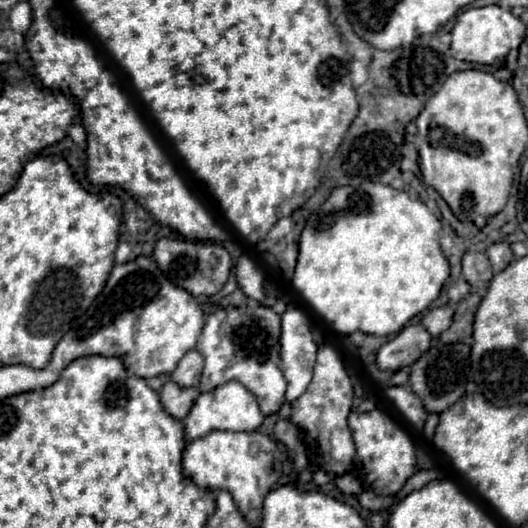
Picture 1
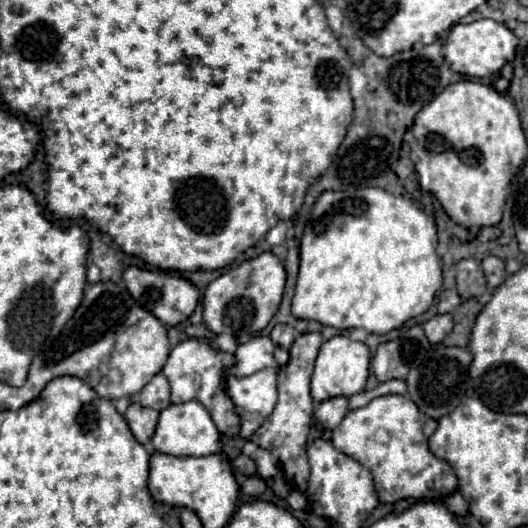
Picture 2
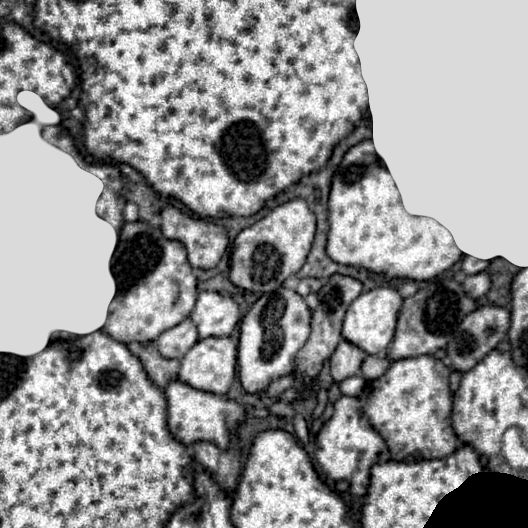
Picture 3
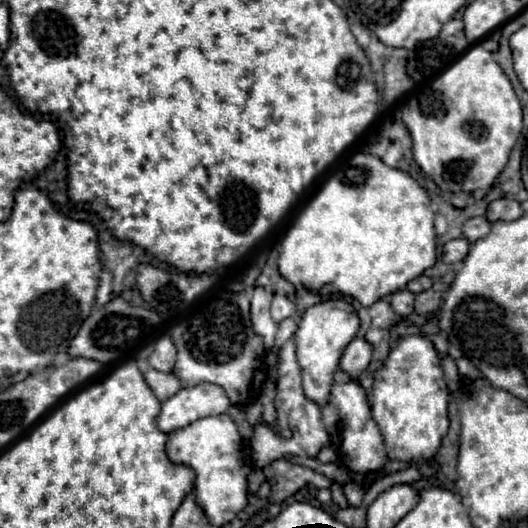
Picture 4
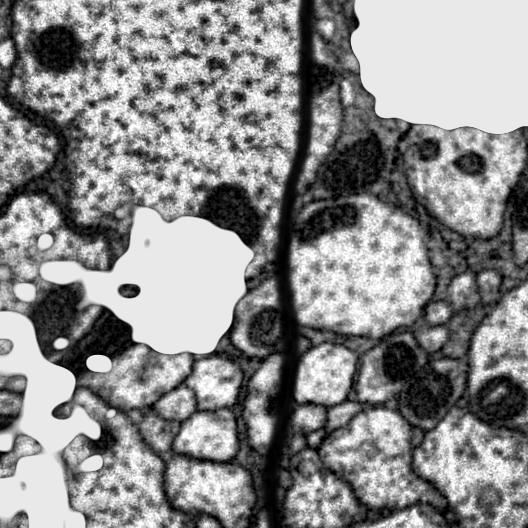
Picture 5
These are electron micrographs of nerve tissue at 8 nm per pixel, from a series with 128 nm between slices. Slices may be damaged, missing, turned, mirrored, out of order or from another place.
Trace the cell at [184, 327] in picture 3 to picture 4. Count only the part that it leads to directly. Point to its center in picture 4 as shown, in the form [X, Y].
[164, 359]

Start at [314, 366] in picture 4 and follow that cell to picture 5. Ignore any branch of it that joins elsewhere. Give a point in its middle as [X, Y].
[325, 377]

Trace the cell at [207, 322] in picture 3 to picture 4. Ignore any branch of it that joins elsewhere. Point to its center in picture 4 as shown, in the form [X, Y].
[212, 329]

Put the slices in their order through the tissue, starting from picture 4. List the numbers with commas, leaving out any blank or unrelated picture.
4, 1, 2, 5, 3

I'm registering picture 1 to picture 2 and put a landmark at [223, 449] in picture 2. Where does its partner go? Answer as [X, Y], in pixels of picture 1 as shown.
[256, 419]

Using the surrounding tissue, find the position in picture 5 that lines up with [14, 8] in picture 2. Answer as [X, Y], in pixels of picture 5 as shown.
[35, 17]

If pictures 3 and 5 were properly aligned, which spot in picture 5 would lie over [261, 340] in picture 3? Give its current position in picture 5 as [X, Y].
[260, 402]

